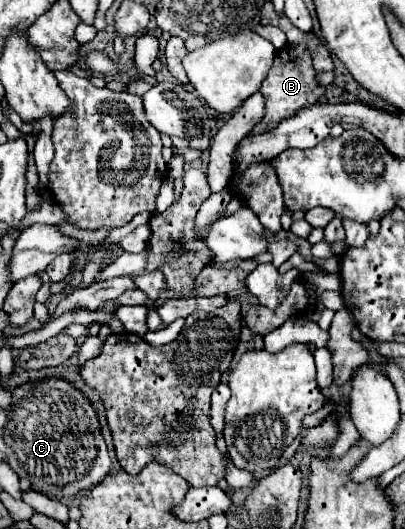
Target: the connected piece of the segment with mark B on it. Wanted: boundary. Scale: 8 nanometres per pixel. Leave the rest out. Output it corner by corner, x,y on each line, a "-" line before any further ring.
284,45
278,53
276,53
276,59
274,59
274,65
268,73
268,77
264,79
260,91
264,91
264,99
266,99
266,115
262,117
262,121
258,121
254,125
254,129
250,131
250,135
260,135
260,133
268,133
272,129
278,127
278,123
312,105
312,103
318,103
320,97
324,97
324,87
320,87
316,81
314,81
314,67
310,63
310,57
308,57
308,51
304,47
292,47
292,45

